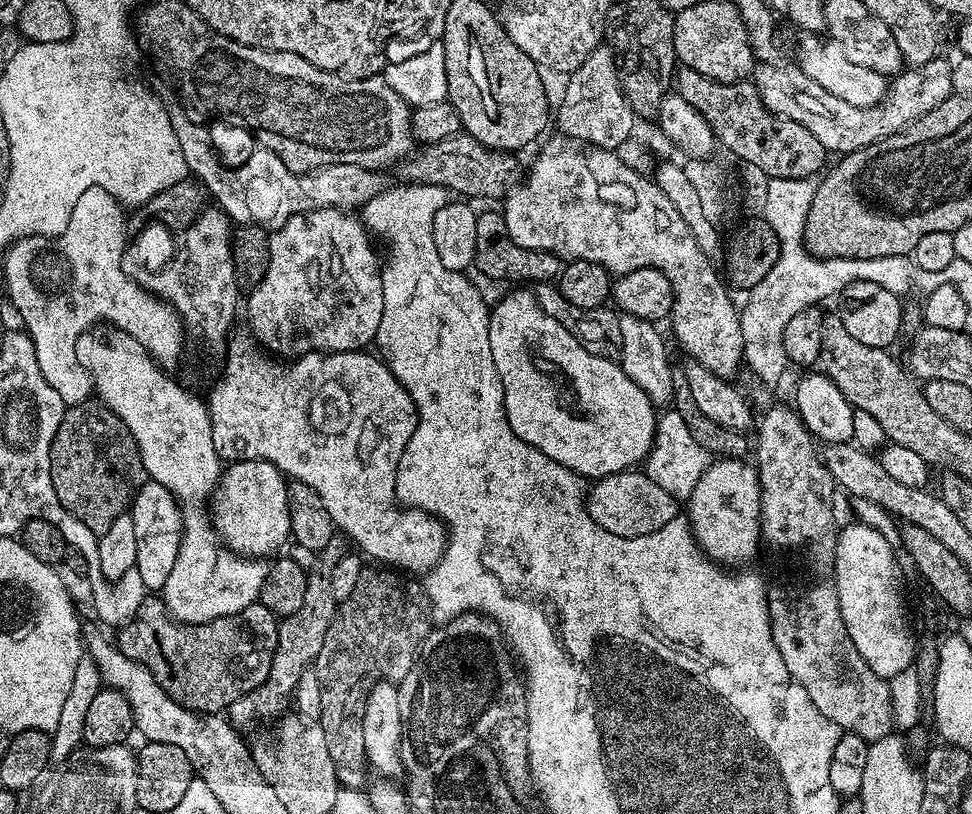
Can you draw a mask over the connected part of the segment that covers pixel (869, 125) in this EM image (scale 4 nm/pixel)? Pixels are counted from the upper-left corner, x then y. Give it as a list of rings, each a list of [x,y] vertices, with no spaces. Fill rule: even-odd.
[[[930,59],[891,77],[884,90],[884,99],[872,108],[855,108],[850,106],[850,102],[842,102],[842,98],[830,94],[830,90],[818,86],[818,82],[814,82],[814,78],[810,78],[810,74],[806,74],[796,62],[757,63],[754,83],[762,102],[774,115],[806,126],[806,130],[810,130],[810,134],[814,134],[814,138],[818,138],[829,153],[843,154],[870,146],[890,134],[898,134],[898,130],[922,118],[922,114],[930,114],[934,106],[946,102],[953,95],[952,64],[940,59]]]

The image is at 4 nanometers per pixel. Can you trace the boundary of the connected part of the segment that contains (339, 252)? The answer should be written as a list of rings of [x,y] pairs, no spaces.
[[[315,208],[312,212],[303,212],[297,216],[291,216],[281,228],[275,229],[268,237],[268,249],[270,250],[270,262],[268,263],[268,269],[266,274],[262,278],[262,282],[254,289],[251,289],[246,296],[246,304],[248,300],[248,324],[247,327],[250,329],[251,336],[256,340],[256,343],[261,348],[267,350],[272,354],[284,354],[280,352],[292,352],[288,354],[303,354],[306,352],[355,352],[357,350],[364,350],[369,347],[375,341],[376,335],[378,334],[378,326],[382,322],[382,256],[376,253],[376,248],[372,245],[373,237],[370,235],[367,228],[364,227],[364,221],[359,215],[353,214],[351,211],[343,208]]]

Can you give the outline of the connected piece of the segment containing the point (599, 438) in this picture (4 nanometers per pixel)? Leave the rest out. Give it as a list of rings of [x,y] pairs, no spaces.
[[[516,291],[520,292],[512,292],[509,296],[502,297],[497,304],[493,303],[488,318],[490,354],[494,354],[494,366],[498,366],[498,374],[504,391],[504,412],[508,416],[510,430],[514,430],[514,434],[518,438],[522,438],[522,442],[526,442],[542,454],[546,454],[546,458],[566,466],[572,472],[576,472],[592,482],[599,480],[601,477],[626,472],[643,465],[648,458],[648,453],[652,451],[653,444],[656,443],[657,405],[653,404],[649,396],[642,390],[642,386],[638,386],[638,382],[634,382],[624,373],[623,368],[620,367],[617,361],[608,360],[605,356],[599,356],[598,354],[590,354],[590,350],[586,350],[580,345],[578,338],[574,338],[574,334],[570,334],[570,330],[566,330],[566,326],[562,326],[562,322],[558,322],[558,318],[546,314],[546,310],[542,310],[542,306],[536,301],[535,291]]]

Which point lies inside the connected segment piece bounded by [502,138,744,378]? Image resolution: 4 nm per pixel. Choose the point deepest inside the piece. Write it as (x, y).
(582, 203)

